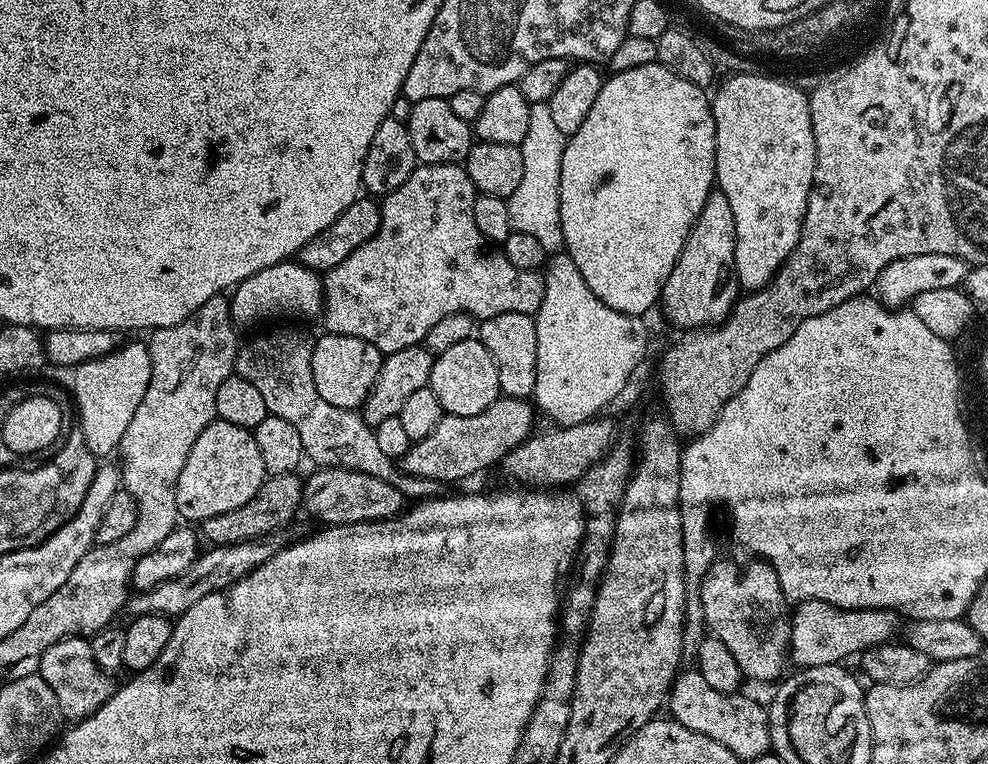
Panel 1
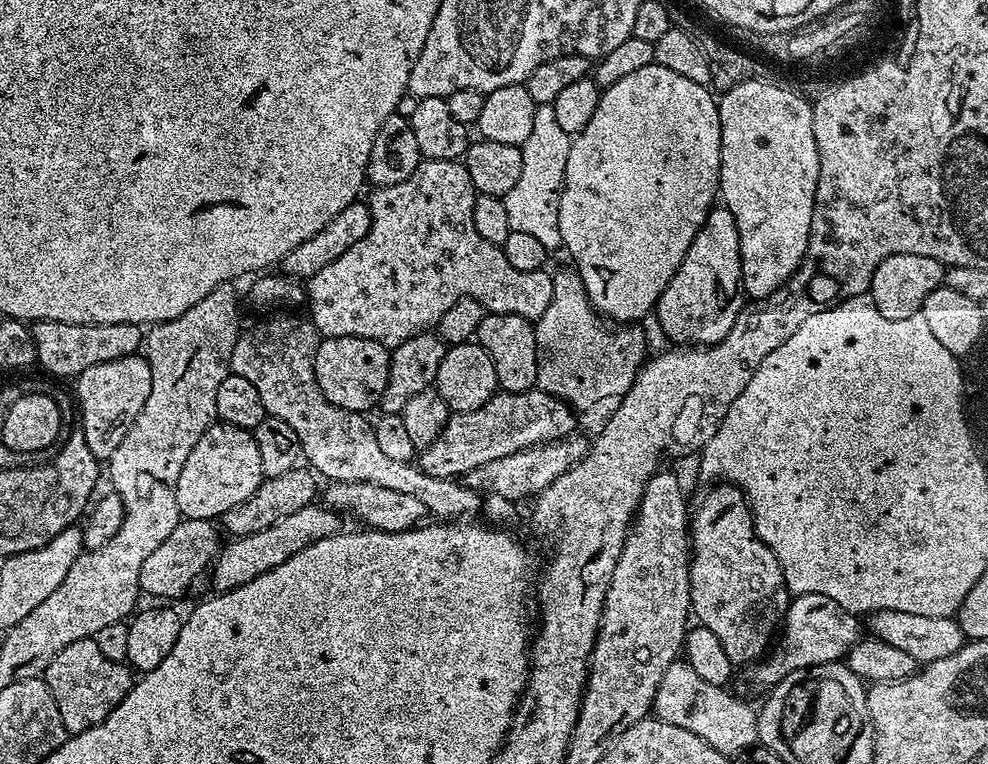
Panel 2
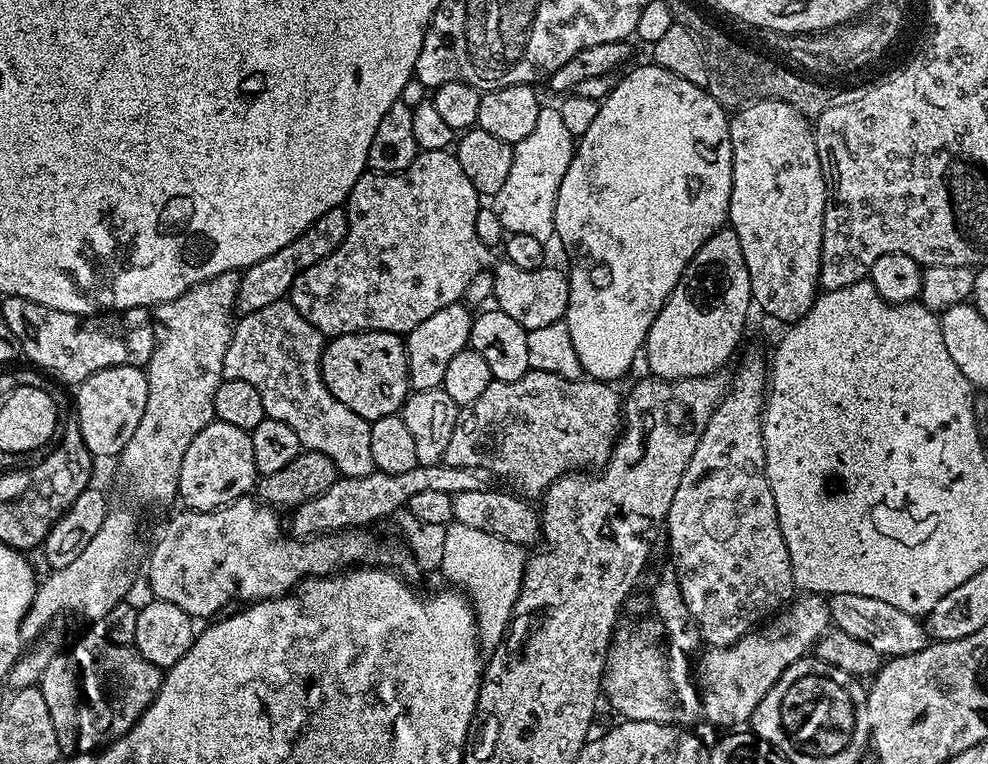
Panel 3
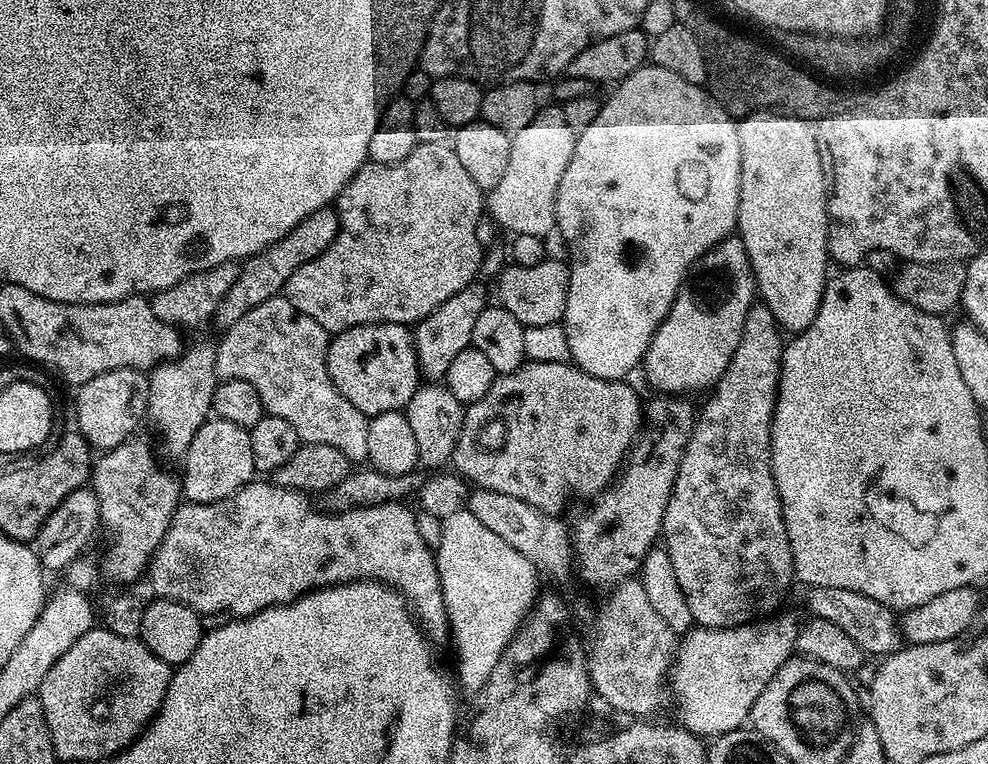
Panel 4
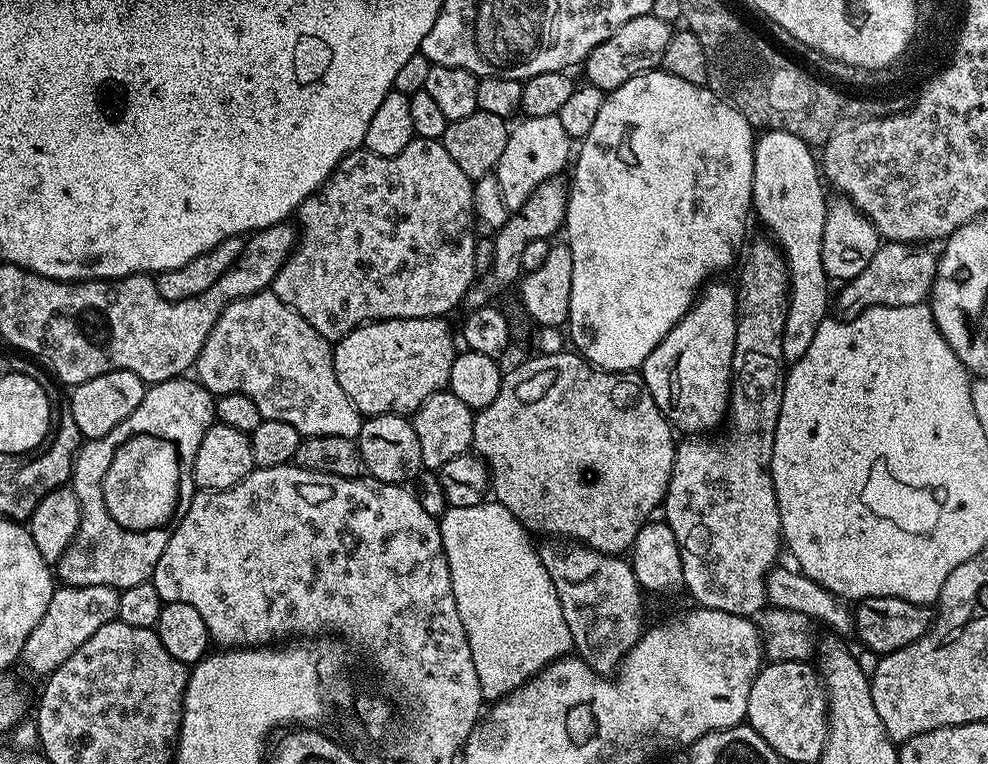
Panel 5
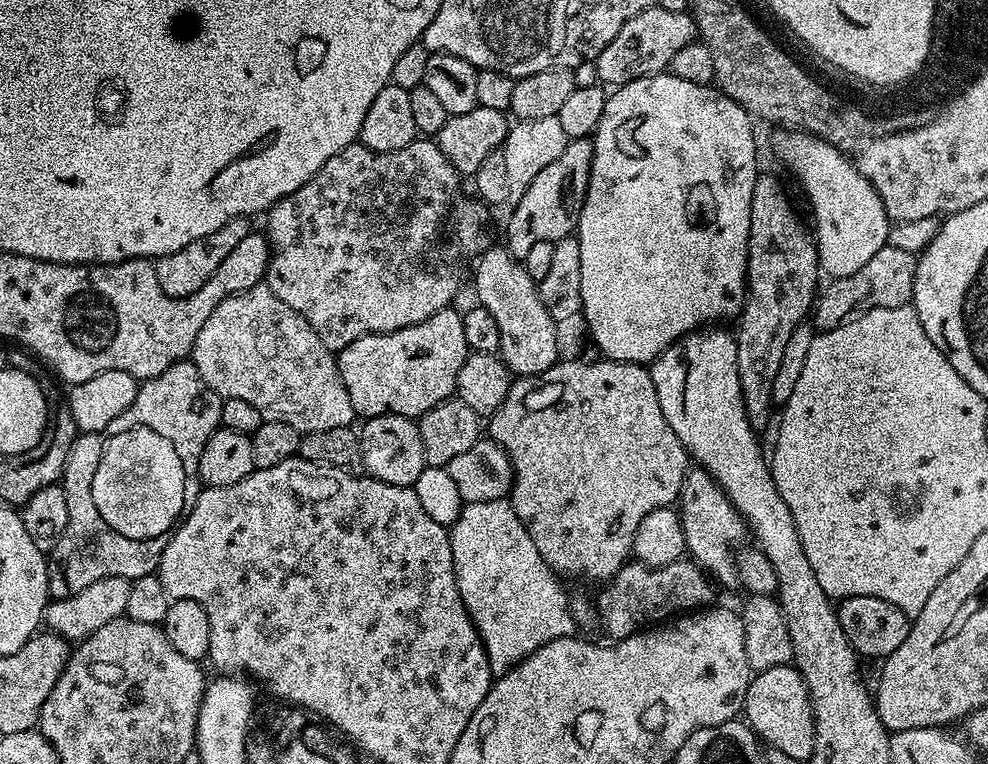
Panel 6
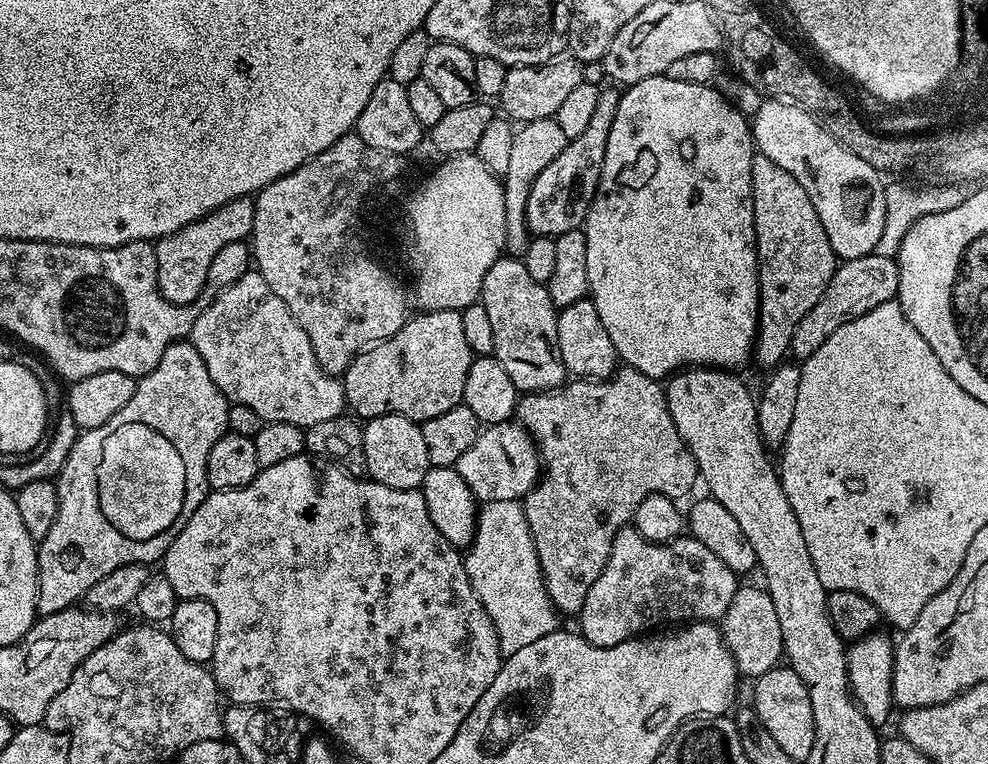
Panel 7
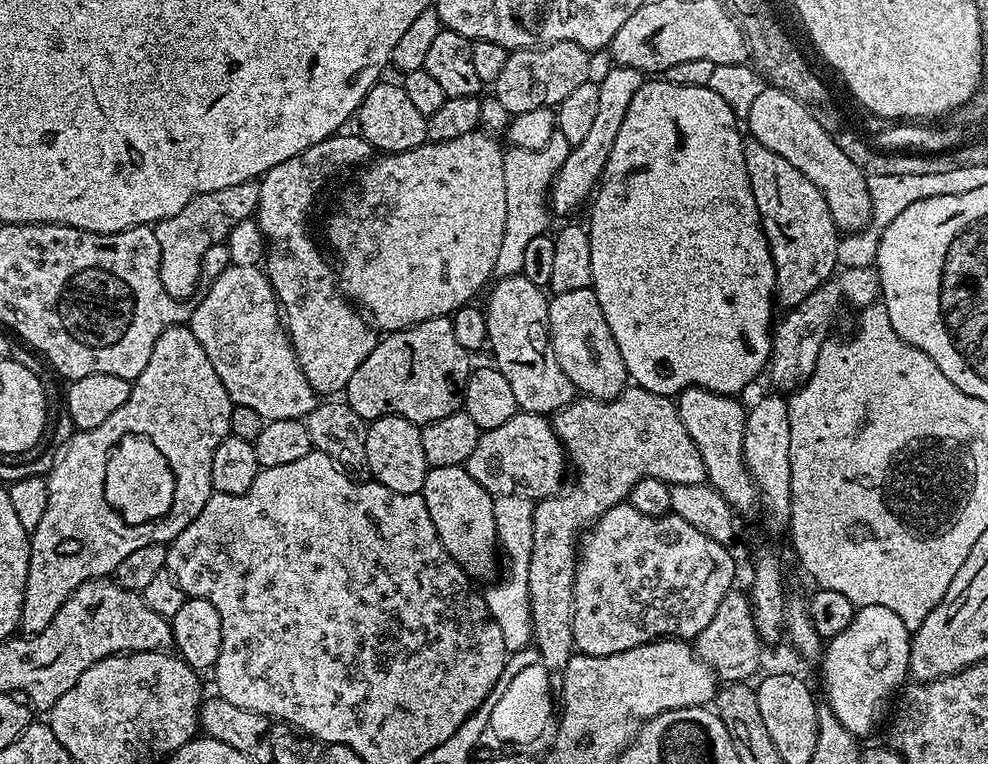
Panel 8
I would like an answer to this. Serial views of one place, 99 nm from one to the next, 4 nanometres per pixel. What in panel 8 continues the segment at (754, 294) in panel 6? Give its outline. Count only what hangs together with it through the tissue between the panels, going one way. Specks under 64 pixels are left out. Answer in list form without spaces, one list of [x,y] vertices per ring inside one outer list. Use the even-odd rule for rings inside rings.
[[[748,138],[744,140],[746,174],[750,178],[750,190],[754,190],[754,202],[760,215],[760,224],[764,227],[764,237],[768,239],[768,249],[776,267],[776,295],[781,309],[790,310],[798,306],[818,286],[822,286],[837,271],[836,259],[842,253],[842,236],[835,220],[831,216],[830,206],[823,197],[822,190],[810,182],[798,167],[786,162],[781,155],[767,149],[761,142]]]

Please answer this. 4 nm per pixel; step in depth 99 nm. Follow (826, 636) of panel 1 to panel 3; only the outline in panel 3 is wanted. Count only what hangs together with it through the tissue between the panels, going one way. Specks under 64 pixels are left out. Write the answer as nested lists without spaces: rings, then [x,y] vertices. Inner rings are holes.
[[[804,594],[801,597],[801,600],[793,599],[783,611],[773,615],[763,625],[762,630],[747,632],[736,644],[712,650],[708,656],[708,669],[704,672],[704,684],[702,680],[704,691],[702,698],[707,715],[709,712],[716,721],[722,724],[732,724],[728,726],[747,725],[751,721],[758,702],[762,702],[762,698],[766,698],[766,694],[774,686],[774,682],[778,682],[778,678],[782,678],[782,674],[790,665],[804,659],[828,635],[834,624],[829,601],[820,594]]]

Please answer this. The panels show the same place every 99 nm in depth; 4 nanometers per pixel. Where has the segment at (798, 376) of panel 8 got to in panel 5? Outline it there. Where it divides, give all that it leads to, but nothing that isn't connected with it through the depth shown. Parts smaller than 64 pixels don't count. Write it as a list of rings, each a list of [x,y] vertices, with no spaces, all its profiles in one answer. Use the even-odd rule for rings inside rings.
[[[895,242],[881,243],[866,268],[843,285],[845,302],[853,304],[853,309],[856,310],[925,303],[937,282],[938,256],[935,251],[927,252],[924,248],[927,247],[905,246]]]

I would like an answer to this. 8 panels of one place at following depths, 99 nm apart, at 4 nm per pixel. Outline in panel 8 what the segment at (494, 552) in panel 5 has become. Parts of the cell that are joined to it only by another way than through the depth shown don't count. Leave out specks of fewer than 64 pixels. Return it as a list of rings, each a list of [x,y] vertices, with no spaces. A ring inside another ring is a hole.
[[[502,494],[495,497],[492,501],[494,506],[494,524],[496,526],[496,539],[498,541],[499,551],[508,559],[508,569],[504,572],[504,577],[497,584],[492,584],[488,592],[483,593],[486,606],[498,622],[502,629],[502,642],[506,642],[508,653],[525,651],[532,644],[532,615],[530,614],[530,554],[534,550],[534,510],[536,504],[530,498],[519,496],[518,494]]]

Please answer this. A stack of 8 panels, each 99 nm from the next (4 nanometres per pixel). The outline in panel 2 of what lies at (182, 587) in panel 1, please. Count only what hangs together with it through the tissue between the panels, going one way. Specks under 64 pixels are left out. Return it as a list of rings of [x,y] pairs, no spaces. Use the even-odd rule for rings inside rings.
[[[320,502],[302,506],[302,510],[294,510],[294,514],[286,514],[286,518],[266,526],[266,530],[258,530],[249,536],[233,539],[233,544],[229,548],[227,545],[214,562],[212,584],[216,587],[215,591],[217,593],[232,592],[235,588],[246,586],[246,582],[266,574],[270,569],[276,568],[294,554],[301,552],[306,546],[322,538],[341,535],[341,532],[338,513],[323,508]]]

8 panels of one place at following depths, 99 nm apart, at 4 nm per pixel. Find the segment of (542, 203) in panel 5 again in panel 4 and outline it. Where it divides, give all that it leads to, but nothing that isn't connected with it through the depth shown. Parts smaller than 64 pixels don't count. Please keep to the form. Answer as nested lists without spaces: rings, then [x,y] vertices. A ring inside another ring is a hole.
[[[473,282],[466,285],[456,296],[442,302],[438,310],[434,310],[425,320],[415,325],[416,357],[420,362],[421,371],[429,381],[443,381],[446,370],[450,370],[454,358],[458,358],[462,350],[470,347],[474,321],[477,320],[478,314],[482,314],[484,308],[489,307],[489,304],[487,286]]]

